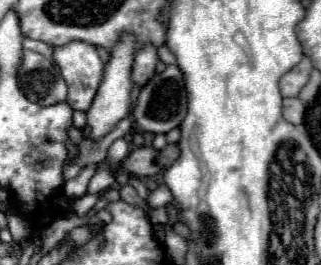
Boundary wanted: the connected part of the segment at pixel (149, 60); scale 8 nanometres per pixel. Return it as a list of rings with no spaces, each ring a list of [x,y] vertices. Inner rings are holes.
[[[145,47],[141,53],[135,55],[133,69],[131,69],[131,81],[139,87],[145,87],[145,83],[153,77],[157,65],[157,49],[155,47]]]

